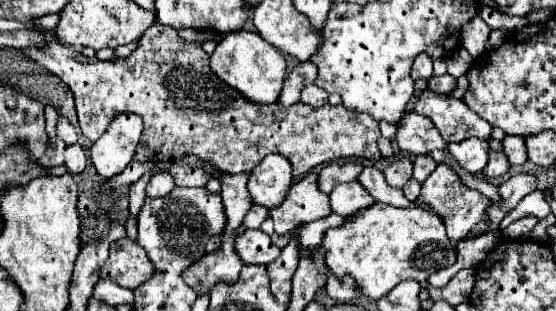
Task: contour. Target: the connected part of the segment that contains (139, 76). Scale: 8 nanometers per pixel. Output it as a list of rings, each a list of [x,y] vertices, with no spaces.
[[[156,23],[144,33],[144,37],[138,41],[136,51],[132,51],[132,55],[124,59],[110,59],[110,61],[84,57],[80,51],[56,41],[56,37],[50,31],[46,33],[46,39],[48,39],[46,49],[24,49],[24,51],[36,63],[44,65],[50,73],[60,77],[70,87],[76,103],[80,129],[90,141],[96,141],[102,137],[114,113],[130,111],[130,113],[138,113],[144,119],[142,143],[136,149],[134,161],[140,161],[140,163],[178,161],[184,155],[196,155],[204,163],[218,169],[220,173],[250,173],[266,157],[266,153],[280,153],[292,163],[294,179],[302,179],[310,169],[322,163],[338,161],[344,157],[366,157],[372,161],[382,157],[376,147],[380,129],[374,119],[366,117],[364,113],[356,113],[354,109],[346,109],[342,103],[338,105],[326,103],[324,107],[314,109],[300,101],[290,107],[282,107],[280,103],[262,105],[262,103],[248,101],[246,97],[242,97],[242,93],[238,93],[234,87],[226,85],[220,77],[214,75],[202,45],[182,39],[178,35],[178,29]]]

